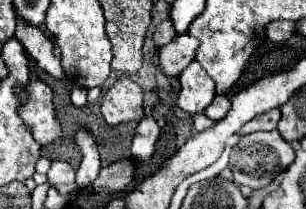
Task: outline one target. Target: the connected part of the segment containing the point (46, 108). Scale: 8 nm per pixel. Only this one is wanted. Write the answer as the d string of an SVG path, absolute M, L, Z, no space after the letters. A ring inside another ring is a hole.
M32 80L28 84L28 102L20 108L20 116L42 146L58 140L62 134L62 128L54 116L52 90L40 80Z

